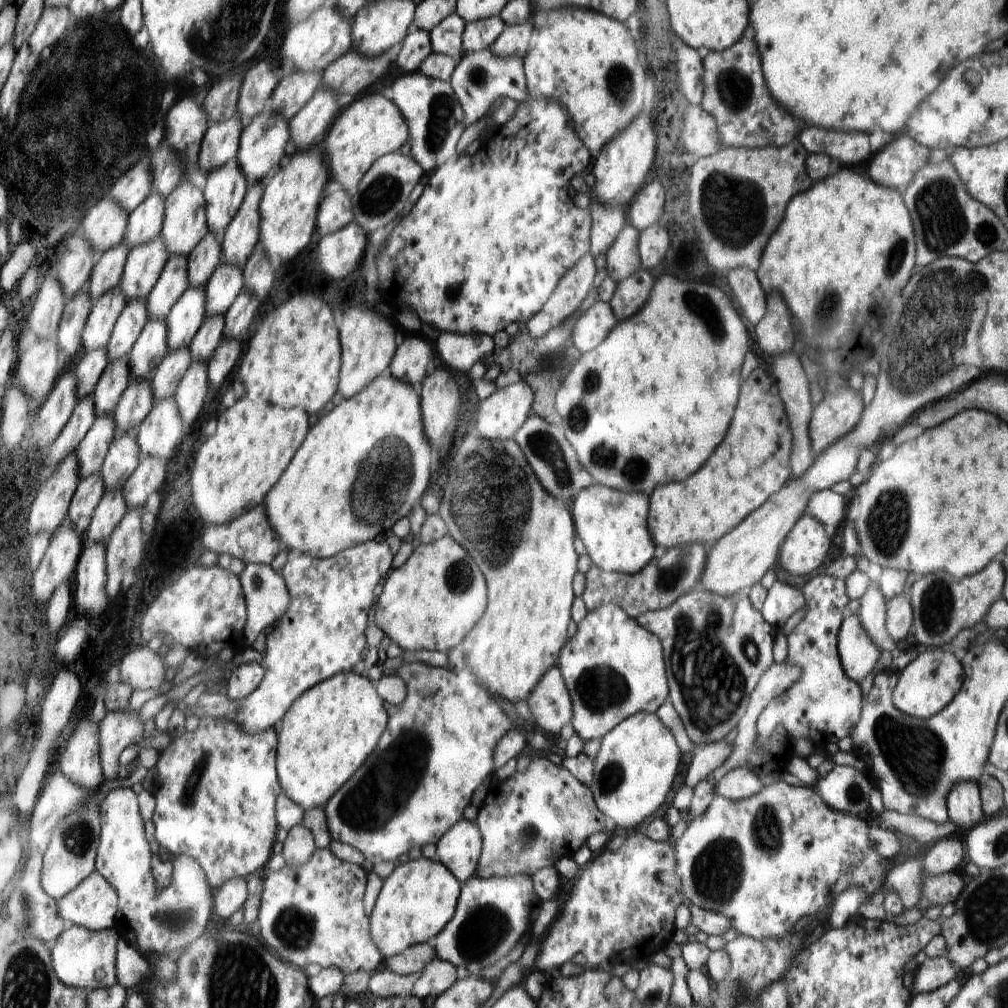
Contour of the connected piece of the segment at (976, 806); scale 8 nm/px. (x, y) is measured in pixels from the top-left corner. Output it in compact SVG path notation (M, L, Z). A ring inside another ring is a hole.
M961 782L948 796L948 812L952 824L958 828L973 829L988 816L981 802L981 789L975 782Z

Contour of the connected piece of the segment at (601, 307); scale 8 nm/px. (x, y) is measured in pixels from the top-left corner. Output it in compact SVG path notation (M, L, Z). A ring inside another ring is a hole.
M598 300L585 308L573 330L573 342L582 353L594 350L616 324L608 300Z

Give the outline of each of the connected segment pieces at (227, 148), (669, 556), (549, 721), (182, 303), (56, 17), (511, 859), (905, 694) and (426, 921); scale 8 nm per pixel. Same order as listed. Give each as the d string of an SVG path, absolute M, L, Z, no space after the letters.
M236 115L232 120L209 122L209 131L200 155L200 169L206 178L210 178L214 170L222 166L226 168L226 164L237 158L242 129L242 122Z
M694 542L693 545L658 551L653 560L636 574L605 571L592 565L585 573L586 586L581 597L588 611L596 610L601 604L614 603L628 618L636 619L649 611L668 609L674 601L698 586L707 564L708 550L700 542Z
M556 666L546 673L526 704L536 724L548 734L560 734L562 727L576 724L573 698L561 670Z
M194 288L178 300L172 314L168 316L168 346L170 350L191 350L192 342L202 330L208 315L207 288Z
M60 6L60 8L47 8L42 16L42 22L38 24L36 32L30 40L30 48L36 56L42 56L42 52L48 46L54 46L68 34L72 12L70 7Z
M534 758L524 772L515 771L502 782L490 784L481 794L478 802L476 823L484 838L477 876L480 878L510 878L516 874L534 876L540 869L555 866L562 856L573 856L586 838L604 832L610 826L597 802L592 800L588 786L580 784L567 768L552 763L548 758Z
M925 648L922 654L913 658L910 663L899 672L898 682L893 692L894 706L904 714L926 720L932 718L954 700L962 688L964 670L949 648Z
M422 856L417 860L407 858L396 864L392 873L383 880L383 886L370 915L370 918L374 918L374 942L378 942L378 950L382 950L384 959L388 960L414 945L424 944L426 940L430 940L430 936L440 934L454 916L458 894L460 882L443 862Z

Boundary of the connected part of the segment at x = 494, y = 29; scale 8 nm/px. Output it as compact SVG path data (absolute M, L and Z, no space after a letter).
M499 16L484 18L478 22L469 22L465 25L464 53L480 52L491 48L497 38L506 29L506 23Z

